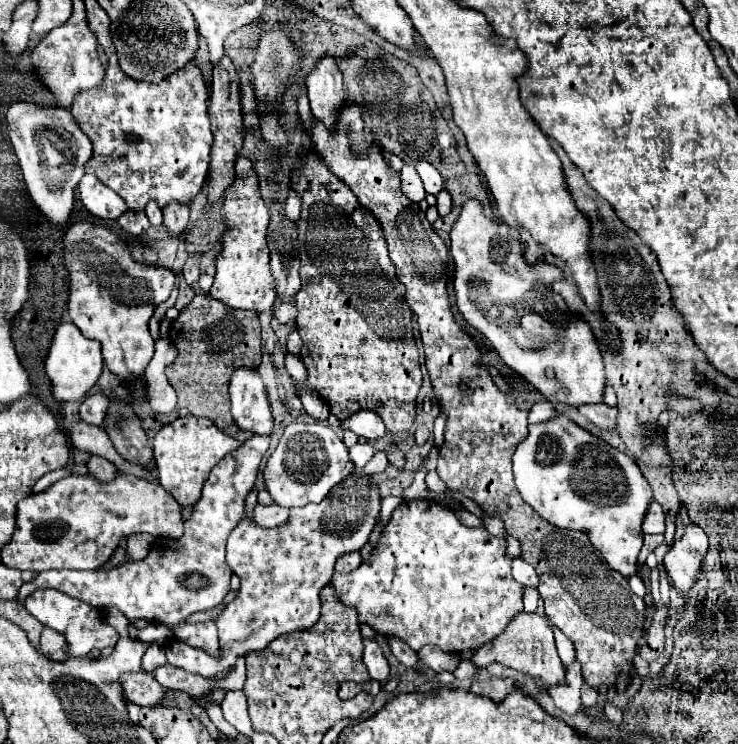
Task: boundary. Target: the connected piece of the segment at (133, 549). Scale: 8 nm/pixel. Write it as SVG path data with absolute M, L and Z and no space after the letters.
M139 533L139 535L131 535L127 539L127 557L133 559L133 561L139 561L139 559L145 559L149 555L149 549L151 549L151 543L153 543L153 537L147 535L147 533Z

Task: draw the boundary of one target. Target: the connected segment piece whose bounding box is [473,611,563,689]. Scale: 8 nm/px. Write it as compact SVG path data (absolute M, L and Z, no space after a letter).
M519 611L519 615L515 615L515 619L509 623L509 627L501 635L497 635L495 639L491 639L483 647L479 647L477 653L473 655L473 663L481 665L481 667L489 665L493 661L531 675L541 689L563 683L563 663L557 655L551 627L549 627L547 619L537 613Z

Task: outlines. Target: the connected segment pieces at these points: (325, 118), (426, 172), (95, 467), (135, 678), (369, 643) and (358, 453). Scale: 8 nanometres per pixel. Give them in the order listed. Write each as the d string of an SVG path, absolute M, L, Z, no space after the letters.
M325 53L319 57L315 67L307 73L307 91L311 113L333 131L339 107L347 99L343 89L343 75L333 55Z
M415 165L415 171L419 173L427 193L437 195L443 189L443 177L441 177L441 173L433 165Z
M92 455L86 466L89 472L101 481L109 481L115 477L115 465L97 455Z
M125 673L121 677L125 697L137 705L157 705L163 697L163 687L147 673Z
M363 639L363 663L375 681L386 681L389 677L389 663L375 639Z
M355 443L353 447L349 447L349 455L351 455L351 461L355 463L355 469L361 471L365 467L365 463L371 459L371 455L375 453L373 447L369 447L367 443L361 445L361 443Z

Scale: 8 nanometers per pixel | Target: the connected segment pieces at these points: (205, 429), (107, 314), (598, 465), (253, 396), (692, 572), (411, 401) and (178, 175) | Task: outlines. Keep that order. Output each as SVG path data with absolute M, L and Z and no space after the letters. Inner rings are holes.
M195 415L179 417L173 423L161 427L153 439L159 483L175 497L179 505L187 507L201 497L201 487L207 481L211 469L223 459L223 455L227 455L227 451L235 451L235 447L241 447L241 441L225 435L211 419Z
M75 223L67 229L63 237L63 251L65 251L65 265L69 271L69 317L81 329L85 337L101 341L105 365L121 379L131 381L141 375L147 363L153 357L155 341L149 335L149 319L155 313L155 307L169 299L171 289L175 285L175 273L165 267L147 267L137 263L131 257L131 251L123 239L119 239L111 229L93 223Z
M559 413L559 417L551 417L549 421L529 425L529 435L517 445L517 451L513 455L513 475L519 495L527 505L533 507L539 517L559 529L575 529L587 533L591 545L601 551L605 561L623 577L637 573L637 555L643 545L641 521L653 493L631 457L607 445L603 439L591 435L567 415Z
M237 367L231 375L229 393L237 427L259 435L269 435L273 429L273 413L257 369Z
M681 511L677 513L675 541L665 553L665 569L671 577L671 585L685 595L699 577L703 555L707 553L707 535L697 525L681 525Z
M303 147L299 149L299 159L303 161L303 167L301 169L293 169L291 173L291 187L299 191L301 199L303 199L303 209L301 209L301 217L297 221L297 227L299 227L299 259L301 259L301 289L299 293L295 295L295 307L299 311L297 319L295 319L295 327L301 335L301 341L303 341L303 347L301 347L301 361L307 369L307 381L305 383L297 383L295 385L295 395L301 397L301 391L313 391L317 393L319 397L323 397L329 407L331 407L331 413L337 417L337 419L347 419L349 415L355 415L363 409L369 409L369 411L375 411L377 415L383 417L385 421L385 427L389 433L407 433L413 423L415 423L415 415L417 415L417 393L421 389L421 369L419 369L419 349L417 349L417 343L415 343L415 335L413 335L413 311L409 309L407 301L405 301L405 287L397 281L397 275L395 275L395 267L387 255L387 243L383 239L383 231L379 227L379 223L375 221L375 217L361 209L357 197L343 185L343 181L339 181L327 167L321 159L317 159L317 155Z
M107 53L109 67L105 71L103 85L93 91L83 91L75 97L71 113L83 133L93 143L93 157L85 167L85 173L93 173L107 187L111 187L119 197L125 199L127 207L133 211L143 211L147 201L157 201L165 207L171 201L191 203L191 199L199 193L207 173L209 173L209 151L213 145L213 133L207 113L209 91L203 81L201 69L195 63L187 63L187 67L173 71L167 79L159 83L143 83L131 79L119 69L119 61L115 53ZM129 137L135 137L131 141Z

